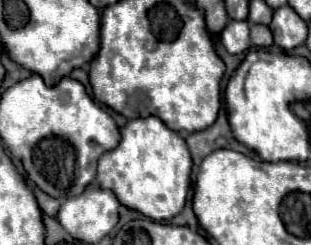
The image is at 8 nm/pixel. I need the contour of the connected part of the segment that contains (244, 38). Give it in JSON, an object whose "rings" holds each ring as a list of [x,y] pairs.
{"rings":[[[228,21],[220,33],[220,41],[230,55],[240,55],[250,47],[250,31],[246,21]]]}

